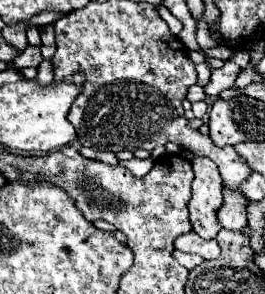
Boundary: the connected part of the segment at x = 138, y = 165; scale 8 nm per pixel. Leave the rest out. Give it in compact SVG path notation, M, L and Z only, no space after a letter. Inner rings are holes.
M132 158L132 160L126 160L126 162L120 162L124 168L128 168L134 176L146 176L148 170L154 166L154 158L146 158L146 160L138 160L138 158Z

